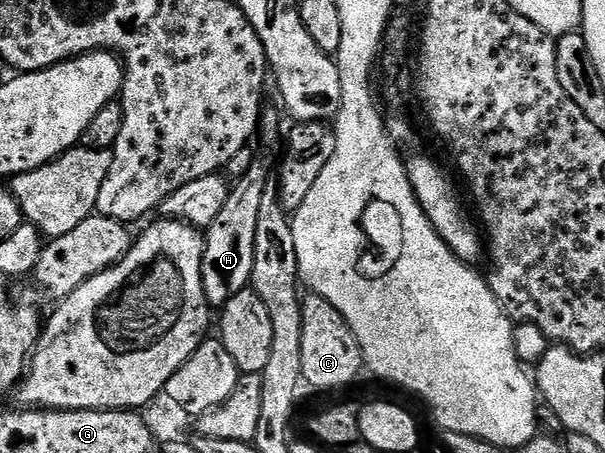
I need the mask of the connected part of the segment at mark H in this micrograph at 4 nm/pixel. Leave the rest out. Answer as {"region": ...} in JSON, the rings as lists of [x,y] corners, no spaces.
{"region":[[[255,159],[248,171],[244,171],[244,175],[237,178],[229,186],[230,194],[228,194],[223,207],[220,210],[215,221],[204,229],[204,240],[202,242],[202,282],[204,283],[204,295],[206,301],[212,307],[221,307],[228,303],[228,299],[232,299],[232,295],[236,295],[239,291],[247,288],[250,284],[250,276],[252,275],[252,255],[256,255],[256,222],[260,215],[260,202],[264,199],[264,191],[272,184],[272,167],[262,159]]]}

